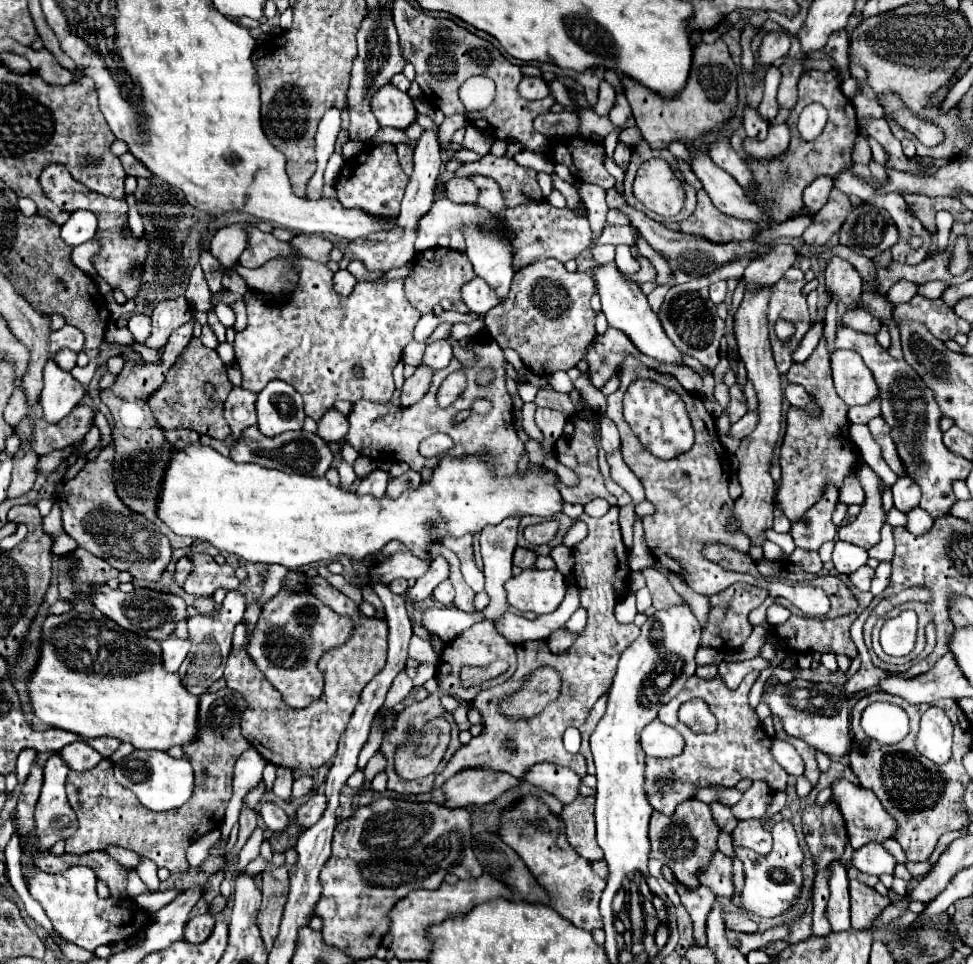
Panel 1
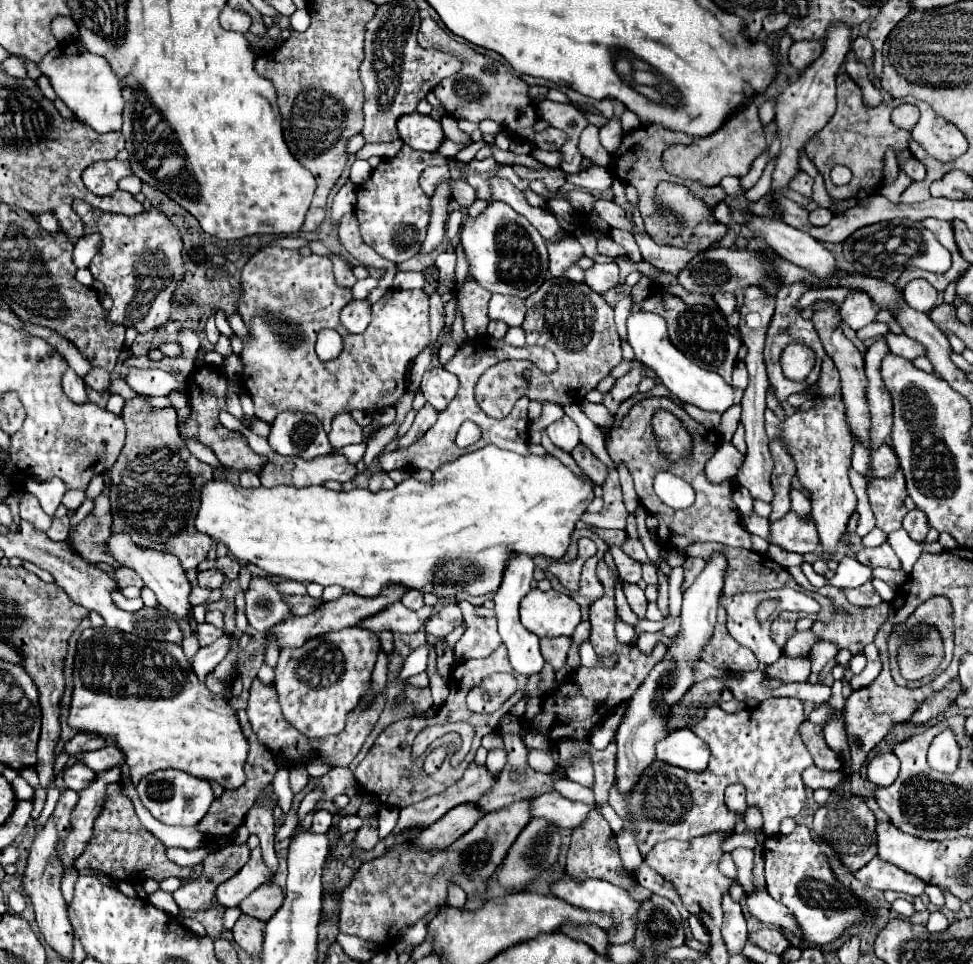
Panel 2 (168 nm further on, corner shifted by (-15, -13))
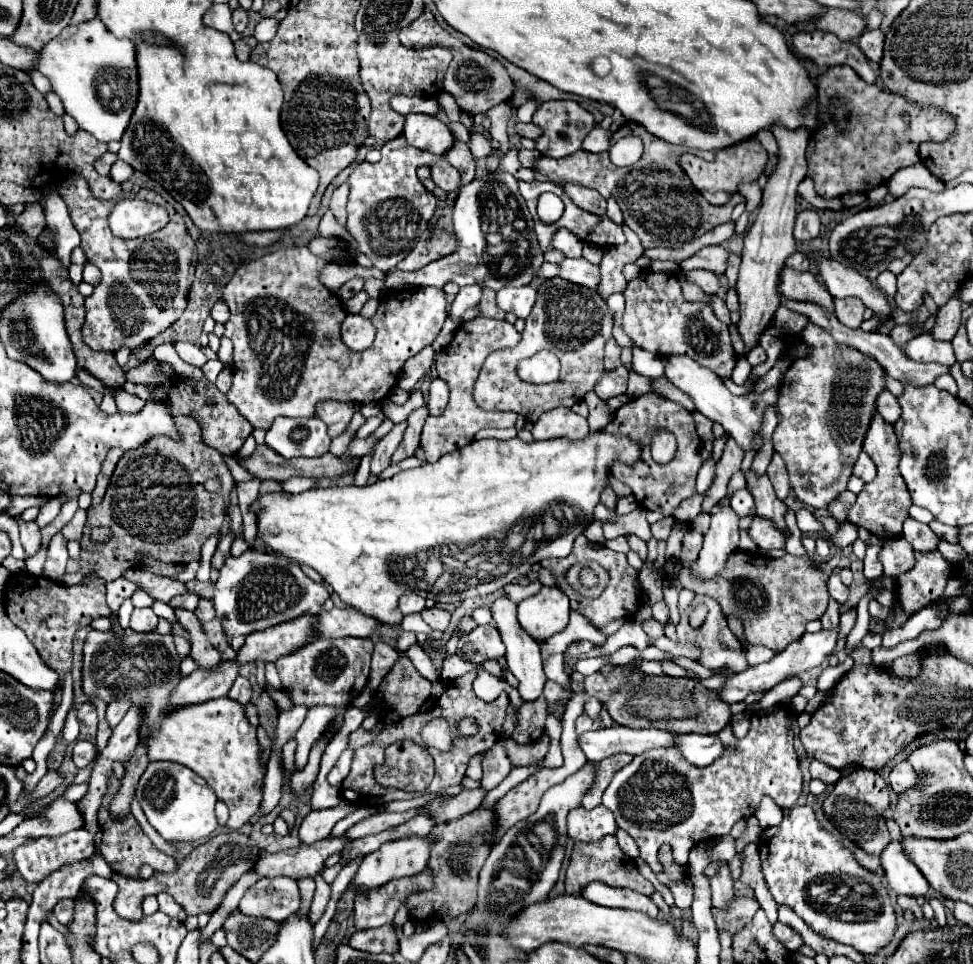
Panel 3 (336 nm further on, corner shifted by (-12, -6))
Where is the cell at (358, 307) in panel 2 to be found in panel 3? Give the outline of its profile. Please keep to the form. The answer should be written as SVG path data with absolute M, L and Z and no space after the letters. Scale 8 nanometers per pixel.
M347 314L341 324L341 340L353 352L363 352L371 348L375 340L375 326L359 314Z

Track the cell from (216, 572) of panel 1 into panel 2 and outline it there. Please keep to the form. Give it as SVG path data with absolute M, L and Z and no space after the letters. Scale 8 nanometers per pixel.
M194 587L194 589L192 589L192 593L190 593L190 603L192 603L192 605L204 605L204 603L208 603L210 593L212 593L212 589Z

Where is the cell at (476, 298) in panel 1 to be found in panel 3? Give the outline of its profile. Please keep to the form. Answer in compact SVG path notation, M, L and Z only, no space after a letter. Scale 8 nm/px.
M505 286L497 292L497 306L505 312L513 312L517 318L527 318L537 298L537 288L533 286Z

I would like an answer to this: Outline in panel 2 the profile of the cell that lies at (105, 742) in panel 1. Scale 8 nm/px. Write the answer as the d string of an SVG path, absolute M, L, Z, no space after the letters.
M104 747L98 751L90 751L82 755L84 765L90 765L90 769L94 769L96 773L108 771L120 763L124 763L124 755L116 749L116 747Z

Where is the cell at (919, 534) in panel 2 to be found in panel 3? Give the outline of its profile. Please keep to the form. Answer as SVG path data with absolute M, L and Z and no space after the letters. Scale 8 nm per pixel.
M913 518L905 520L903 538L909 540L909 544L917 552L933 552L933 550L937 550L937 544L941 542L927 524L921 524L921 522L913 520Z

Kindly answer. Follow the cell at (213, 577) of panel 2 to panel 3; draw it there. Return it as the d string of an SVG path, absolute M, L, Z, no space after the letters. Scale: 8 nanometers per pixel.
M228 533L221 537L219 540L215 556L213 556L213 560L211 560L211 566L213 568L221 568L223 566L223 562L225 562L225 558L230 555L231 545L234 541L234 535L232 533Z

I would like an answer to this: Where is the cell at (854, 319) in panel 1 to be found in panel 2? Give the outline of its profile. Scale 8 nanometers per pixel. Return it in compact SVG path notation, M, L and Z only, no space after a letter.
M886 333L886 335L884 335L884 341L888 343L890 353L896 353L896 355L900 355L900 357L904 357L904 359L910 359L910 361L912 361L912 359L924 355L924 347L922 347L918 341L906 337L904 333L902 333L902 335Z

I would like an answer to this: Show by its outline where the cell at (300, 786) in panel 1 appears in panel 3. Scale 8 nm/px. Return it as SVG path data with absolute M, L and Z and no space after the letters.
M342 800L335 808L327 808L327 810L317 810L317 812L309 812L301 826L299 826L299 838L305 844L315 844L323 838L327 838L333 830L333 826L345 818L349 812L355 811L355 804L351 804L346 800Z

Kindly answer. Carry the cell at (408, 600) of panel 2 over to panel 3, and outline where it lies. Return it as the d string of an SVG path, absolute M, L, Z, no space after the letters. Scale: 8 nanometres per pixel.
M405 594L401 600L399 600L399 608L401 612L407 616L407 614L413 614L413 612L421 612L425 608L425 598L419 596L419 594Z

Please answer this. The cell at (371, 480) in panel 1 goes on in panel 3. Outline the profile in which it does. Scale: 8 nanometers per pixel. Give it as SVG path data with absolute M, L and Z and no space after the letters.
M407 422L395 424L393 430L377 444L377 448L373 452L373 460L371 460L371 474L379 474L379 472L383 472L391 464L391 456L397 450L399 442L403 440L405 428L407 428Z

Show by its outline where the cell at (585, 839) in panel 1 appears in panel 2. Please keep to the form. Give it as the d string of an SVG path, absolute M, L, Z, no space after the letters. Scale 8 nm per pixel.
M592 811L588 813L586 821L572 831L572 843L568 849L568 857L566 857L566 871L576 877L576 879L604 879L610 881L612 885L630 889L636 879L620 865L620 857L618 857L618 849L616 849L616 837L608 825L608 821L600 815L600 811Z

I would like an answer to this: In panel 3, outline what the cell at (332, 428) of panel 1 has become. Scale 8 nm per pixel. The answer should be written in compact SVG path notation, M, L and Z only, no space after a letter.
M325 400L325 402L317 402L317 408L315 408L315 416L319 416L325 424L327 424L327 432L331 438L339 436L351 416L359 410L361 406L359 404L353 404L353 402L335 402L335 400Z

